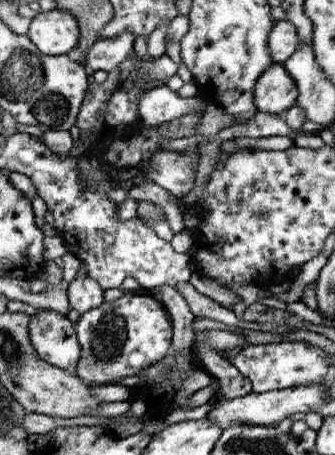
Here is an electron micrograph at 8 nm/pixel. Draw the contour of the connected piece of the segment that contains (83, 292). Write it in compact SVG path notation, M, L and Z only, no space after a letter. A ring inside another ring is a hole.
M81 265L77 276L68 285L68 301L71 307L83 314L105 301L103 291L95 279L87 276L85 266Z

